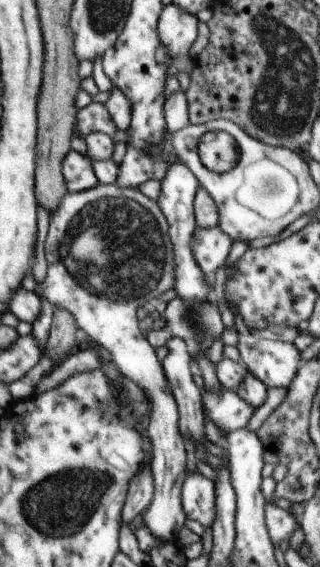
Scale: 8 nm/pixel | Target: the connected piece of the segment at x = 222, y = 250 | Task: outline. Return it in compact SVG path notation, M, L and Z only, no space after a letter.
M220 225L196 230L191 247L205 274L214 279L216 270L228 260L233 240Z

